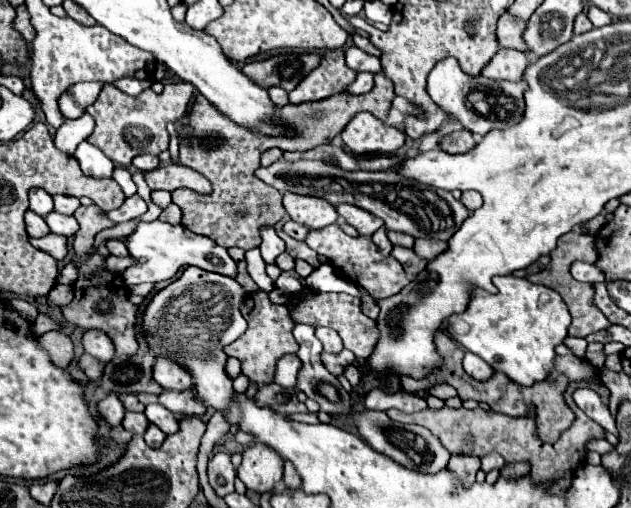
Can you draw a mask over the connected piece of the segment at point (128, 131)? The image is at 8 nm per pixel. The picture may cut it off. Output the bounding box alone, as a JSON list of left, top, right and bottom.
[86,82,194,166]

